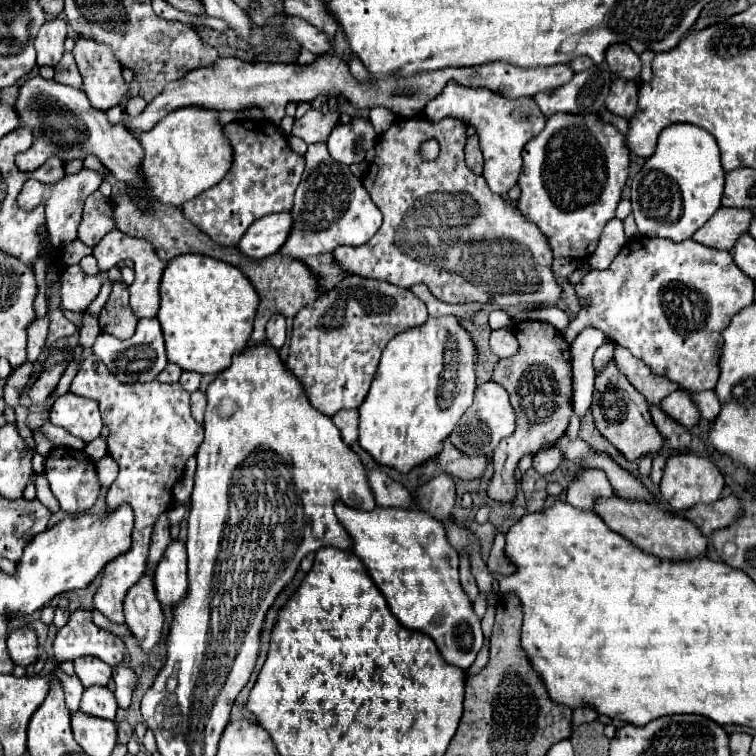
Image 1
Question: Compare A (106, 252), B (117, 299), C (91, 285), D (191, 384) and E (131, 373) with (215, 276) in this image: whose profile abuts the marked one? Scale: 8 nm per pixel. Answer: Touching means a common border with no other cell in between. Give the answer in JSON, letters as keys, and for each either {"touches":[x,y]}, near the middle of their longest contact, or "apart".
{"A":{"touches":[159,289]},"B":"apart","C":"apart","D":{"touches":[194,371]},"E":{"touches":[163,338]}}

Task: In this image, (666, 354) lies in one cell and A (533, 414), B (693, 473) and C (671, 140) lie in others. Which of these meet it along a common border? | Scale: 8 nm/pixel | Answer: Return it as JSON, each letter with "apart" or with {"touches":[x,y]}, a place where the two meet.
{"A":{"touches":[564,339]},"B":"apart","C":{"touches":[665,238]}}

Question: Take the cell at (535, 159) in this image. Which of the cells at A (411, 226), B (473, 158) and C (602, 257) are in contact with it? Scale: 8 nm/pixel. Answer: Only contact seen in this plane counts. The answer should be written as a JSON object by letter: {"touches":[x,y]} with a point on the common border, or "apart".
{"A":{"touches":[537,227]},"B":"apart","C":{"touches":[599,238]}}

